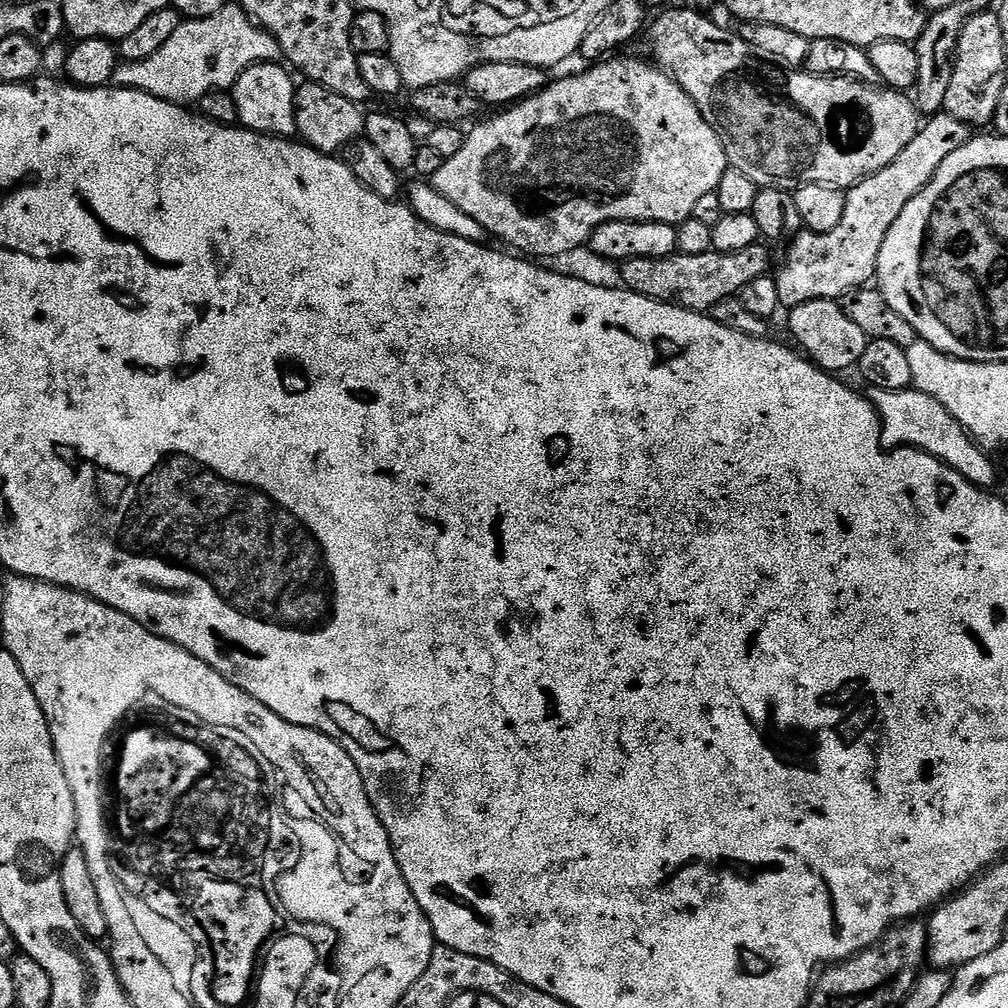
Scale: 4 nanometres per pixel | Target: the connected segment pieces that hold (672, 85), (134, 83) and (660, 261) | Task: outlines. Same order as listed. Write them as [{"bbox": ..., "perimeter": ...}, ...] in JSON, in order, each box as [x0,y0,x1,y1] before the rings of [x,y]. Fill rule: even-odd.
[{"bbox":[430,58,730,258],"perimeter":[[[608,58],[603,62],[593,63],[589,67],[592,68],[589,72],[580,72],[577,76],[564,76],[561,80],[553,79],[545,84],[543,90],[535,92],[533,96],[528,96],[511,105],[507,110],[497,111],[500,113],[490,117],[489,120],[481,119],[479,121],[481,124],[473,132],[469,131],[465,135],[462,150],[458,150],[454,158],[445,160],[442,170],[438,170],[438,174],[430,177],[432,187],[437,188],[446,198],[450,198],[450,202],[454,202],[458,210],[470,214],[474,222],[484,227],[485,233],[492,235],[493,232],[498,239],[513,244],[508,246],[532,258],[564,256],[575,248],[583,249],[588,239],[594,234],[594,230],[606,222],[633,220],[634,222],[666,222],[679,226],[683,220],[691,220],[694,205],[706,194],[715,192],[718,182],[722,182],[722,174],[730,167],[724,143],[721,142],[712,124],[706,122],[698,106],[694,106],[690,94],[686,94],[686,90],[682,90],[680,83],[673,80],[663,68],[652,62],[647,64],[644,60],[616,59],[620,58]]]},{"bbox":[112,2,281,106],"perimeter":[[[230,2],[218,10],[218,14],[201,20],[185,19],[158,54],[145,60],[117,63],[112,72],[112,84],[117,88],[141,88],[172,104],[192,106],[207,92],[231,90],[250,65],[276,62],[281,56],[274,37],[253,23],[239,3]]]},{"bbox":[623,242,773,313],"perimeter":[[[761,242],[754,246],[746,246],[746,250],[738,250],[738,254],[722,254],[721,252],[710,251],[706,254],[686,254],[677,251],[666,258],[634,258],[623,261],[624,280],[623,287],[629,292],[637,292],[651,300],[660,300],[664,304],[676,304],[679,308],[685,308],[691,312],[711,313],[718,302],[722,302],[731,296],[739,297],[741,290],[754,278],[762,278],[773,271],[772,252],[767,243]]]}]

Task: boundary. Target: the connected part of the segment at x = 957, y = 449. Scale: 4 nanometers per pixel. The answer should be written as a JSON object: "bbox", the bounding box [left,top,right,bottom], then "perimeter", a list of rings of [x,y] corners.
{"bbox":[866,387,996,490],"perimeter":[[[869,387],[866,395],[880,415],[880,442],[885,449],[917,448],[958,470],[958,474],[962,474],[974,486],[985,490],[993,487],[996,464],[988,457],[991,455],[962,427],[958,418],[954,418],[954,414],[950,414],[950,410],[938,402],[938,398],[930,398],[930,394],[922,394],[913,387],[902,390]]]}

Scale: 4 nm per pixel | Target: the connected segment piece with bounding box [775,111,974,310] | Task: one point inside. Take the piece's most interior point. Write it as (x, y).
(821, 265)

